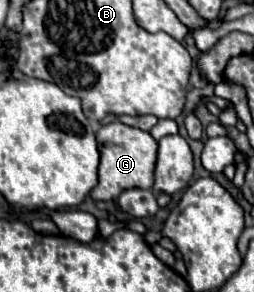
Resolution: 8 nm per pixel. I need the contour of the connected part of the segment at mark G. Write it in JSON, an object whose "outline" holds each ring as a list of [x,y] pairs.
{"outline":[[[112,121],[108,125],[102,125],[96,133],[98,139],[98,149],[100,149],[100,181],[92,189],[90,197],[94,201],[110,201],[116,199],[122,191],[138,187],[138,189],[150,189],[154,183],[154,163],[156,163],[156,149],[158,143],[152,139],[150,133],[128,127],[120,121]]]}

